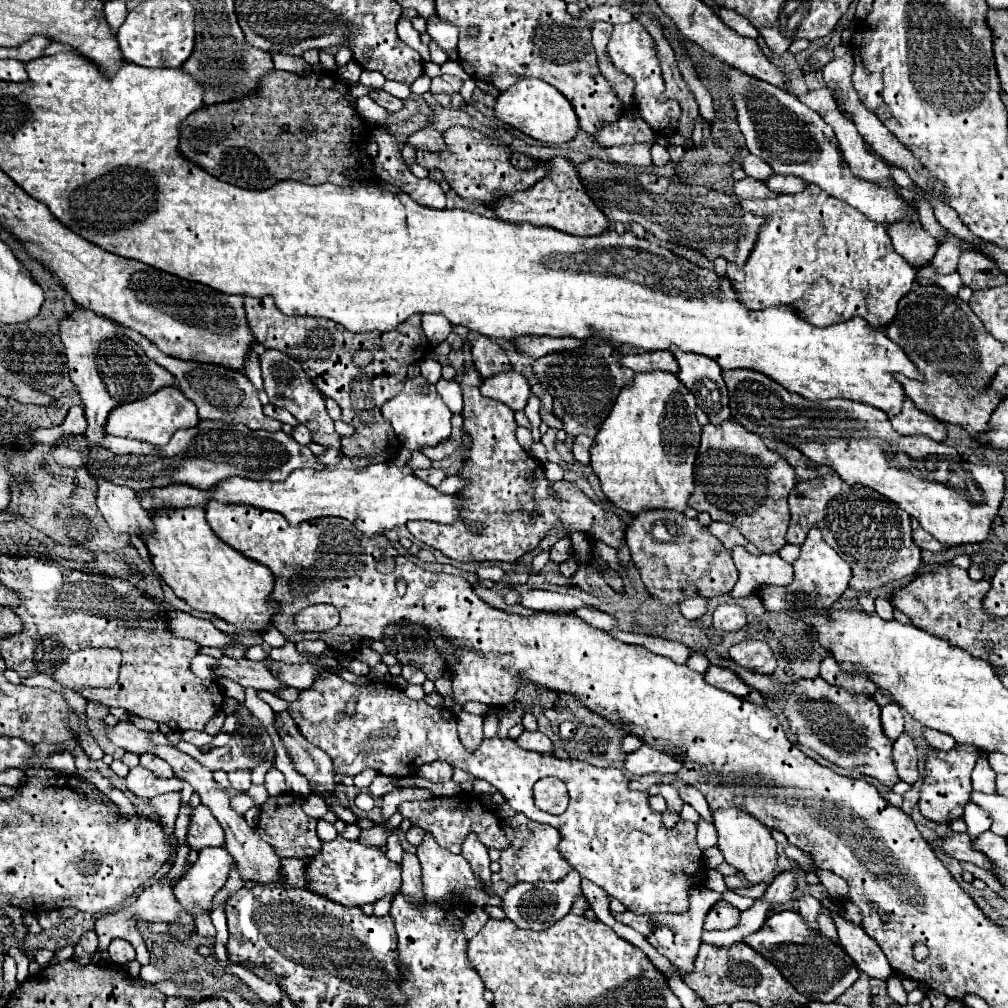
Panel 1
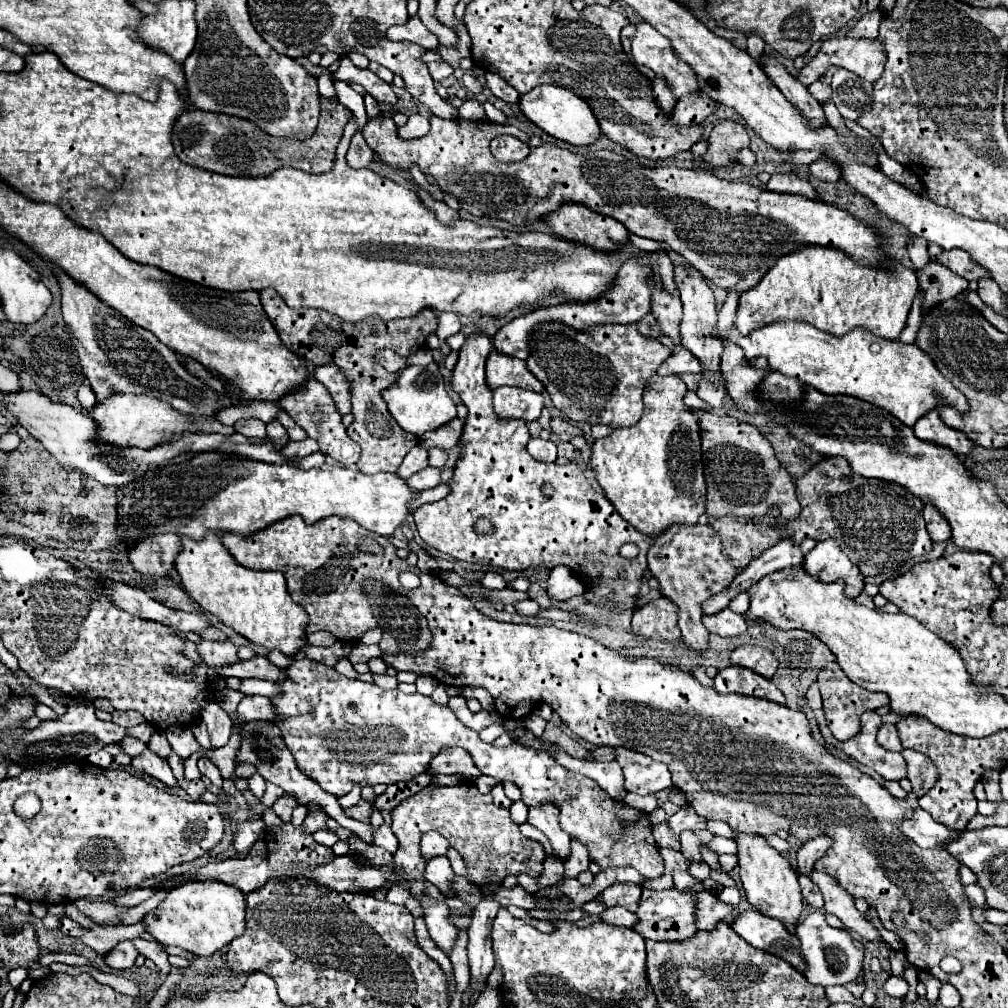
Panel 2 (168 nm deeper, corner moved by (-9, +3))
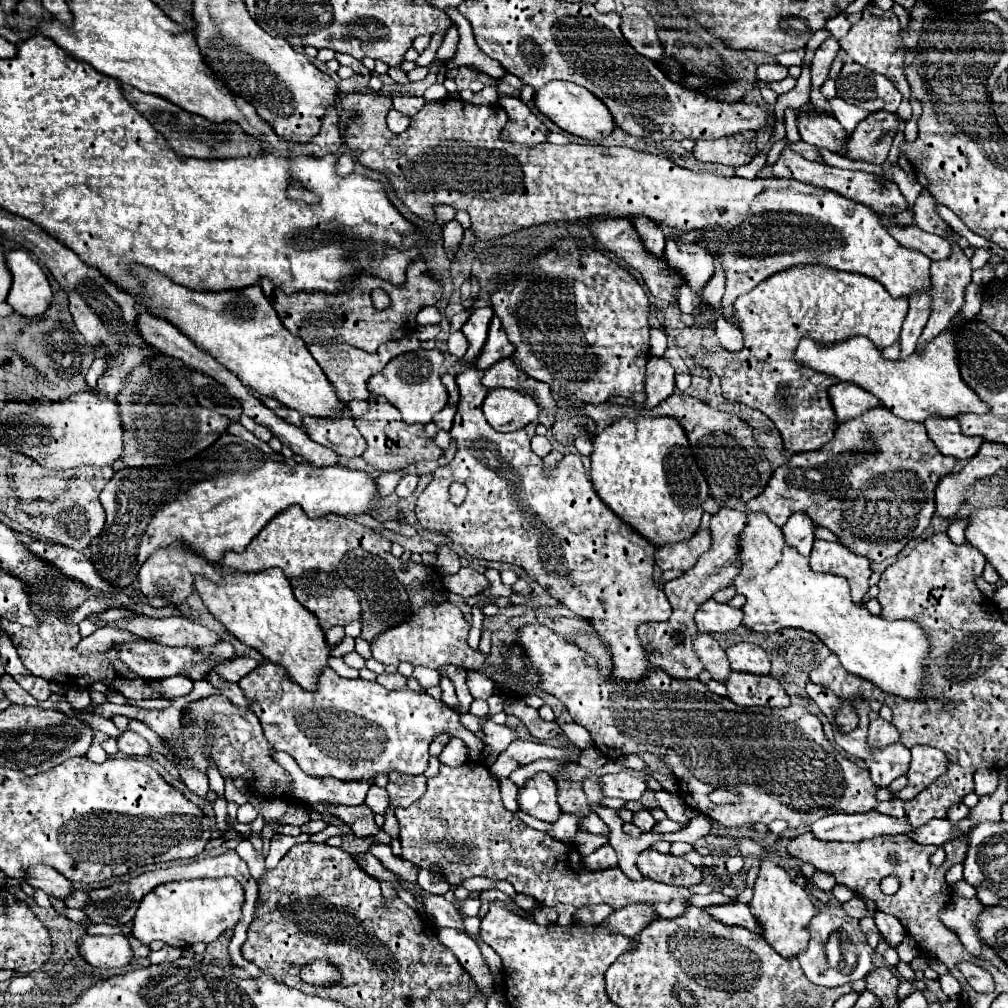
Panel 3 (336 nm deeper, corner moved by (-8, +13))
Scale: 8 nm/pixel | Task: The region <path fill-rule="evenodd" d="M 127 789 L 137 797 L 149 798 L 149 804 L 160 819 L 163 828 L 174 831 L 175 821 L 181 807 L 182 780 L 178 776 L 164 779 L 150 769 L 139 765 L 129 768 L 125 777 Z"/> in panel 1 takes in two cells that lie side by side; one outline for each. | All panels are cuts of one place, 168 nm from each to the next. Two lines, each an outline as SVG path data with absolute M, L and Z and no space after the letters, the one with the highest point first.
M139 765L129 768L125 777L127 789L137 797L151 798L169 792L182 791L182 780L178 776L164 779L154 775L150 769Z
M169 792L149 798L149 804L159 817L161 824L163 824L163 828L168 832L173 832L175 828L174 822L178 817L178 812L181 807L180 795L180 792Z

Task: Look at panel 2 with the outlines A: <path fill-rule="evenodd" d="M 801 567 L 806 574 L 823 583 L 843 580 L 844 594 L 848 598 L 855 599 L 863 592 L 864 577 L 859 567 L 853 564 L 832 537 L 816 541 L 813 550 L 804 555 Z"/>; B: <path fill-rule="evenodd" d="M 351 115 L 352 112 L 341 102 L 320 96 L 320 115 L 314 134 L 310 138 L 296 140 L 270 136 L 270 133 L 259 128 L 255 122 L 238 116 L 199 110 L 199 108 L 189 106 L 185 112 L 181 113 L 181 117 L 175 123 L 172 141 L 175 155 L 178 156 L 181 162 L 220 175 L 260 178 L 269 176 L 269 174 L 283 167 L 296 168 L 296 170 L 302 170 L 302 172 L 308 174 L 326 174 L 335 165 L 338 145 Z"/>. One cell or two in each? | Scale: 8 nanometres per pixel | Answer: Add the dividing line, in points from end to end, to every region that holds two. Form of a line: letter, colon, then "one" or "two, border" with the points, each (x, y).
A: one
B: one

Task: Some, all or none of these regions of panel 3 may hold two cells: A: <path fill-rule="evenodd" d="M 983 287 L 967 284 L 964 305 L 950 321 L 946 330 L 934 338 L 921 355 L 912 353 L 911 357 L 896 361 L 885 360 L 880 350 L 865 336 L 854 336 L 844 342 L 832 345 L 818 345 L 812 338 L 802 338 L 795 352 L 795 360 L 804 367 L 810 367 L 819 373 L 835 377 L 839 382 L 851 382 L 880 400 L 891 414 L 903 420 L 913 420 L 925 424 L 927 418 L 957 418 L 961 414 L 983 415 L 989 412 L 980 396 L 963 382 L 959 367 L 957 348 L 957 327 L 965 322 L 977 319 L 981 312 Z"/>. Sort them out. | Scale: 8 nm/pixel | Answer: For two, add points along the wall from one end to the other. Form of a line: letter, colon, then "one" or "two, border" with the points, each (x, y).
A: one

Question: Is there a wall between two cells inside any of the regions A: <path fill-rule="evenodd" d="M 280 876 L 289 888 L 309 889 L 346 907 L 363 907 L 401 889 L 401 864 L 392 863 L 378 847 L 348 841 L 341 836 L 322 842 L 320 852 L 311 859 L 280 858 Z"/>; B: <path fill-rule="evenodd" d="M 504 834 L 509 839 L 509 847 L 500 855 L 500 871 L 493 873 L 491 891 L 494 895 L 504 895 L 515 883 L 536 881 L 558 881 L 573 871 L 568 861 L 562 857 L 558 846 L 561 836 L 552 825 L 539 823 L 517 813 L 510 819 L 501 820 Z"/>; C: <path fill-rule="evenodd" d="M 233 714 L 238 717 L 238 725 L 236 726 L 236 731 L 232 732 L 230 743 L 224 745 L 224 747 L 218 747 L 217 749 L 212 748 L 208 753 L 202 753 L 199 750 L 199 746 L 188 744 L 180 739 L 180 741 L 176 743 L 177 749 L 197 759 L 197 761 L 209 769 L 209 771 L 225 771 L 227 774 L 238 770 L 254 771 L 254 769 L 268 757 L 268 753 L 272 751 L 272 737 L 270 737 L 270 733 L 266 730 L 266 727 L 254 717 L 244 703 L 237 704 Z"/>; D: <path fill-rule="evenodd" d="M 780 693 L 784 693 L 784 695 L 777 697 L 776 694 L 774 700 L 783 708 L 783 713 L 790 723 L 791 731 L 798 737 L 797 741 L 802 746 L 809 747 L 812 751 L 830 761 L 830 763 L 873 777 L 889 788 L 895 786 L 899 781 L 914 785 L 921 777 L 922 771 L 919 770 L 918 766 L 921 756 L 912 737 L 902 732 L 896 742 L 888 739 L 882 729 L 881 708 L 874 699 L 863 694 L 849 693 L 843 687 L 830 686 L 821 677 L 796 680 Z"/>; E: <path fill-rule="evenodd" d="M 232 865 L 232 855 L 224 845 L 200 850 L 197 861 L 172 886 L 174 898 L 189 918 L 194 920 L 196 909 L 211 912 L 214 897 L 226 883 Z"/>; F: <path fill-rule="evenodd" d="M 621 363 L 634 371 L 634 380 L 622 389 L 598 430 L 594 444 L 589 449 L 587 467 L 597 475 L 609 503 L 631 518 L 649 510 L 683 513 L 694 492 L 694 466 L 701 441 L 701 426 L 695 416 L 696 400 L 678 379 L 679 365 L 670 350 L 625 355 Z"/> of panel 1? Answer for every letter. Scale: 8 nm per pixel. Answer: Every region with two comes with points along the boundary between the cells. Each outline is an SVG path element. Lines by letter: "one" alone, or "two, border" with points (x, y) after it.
A: two, border (308, 860), (304, 867), (304, 875), (308, 880), (307, 888)
B: one
C: one
D: two, border (893, 742), (891, 757), (897, 777), (900, 780)
E: one
F: two, border (635, 374), (637, 372), (663, 370), (676, 375)

